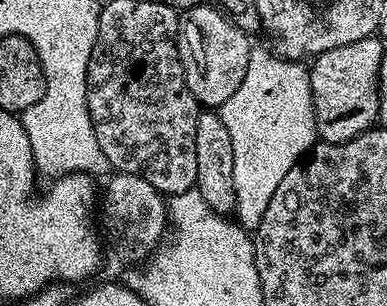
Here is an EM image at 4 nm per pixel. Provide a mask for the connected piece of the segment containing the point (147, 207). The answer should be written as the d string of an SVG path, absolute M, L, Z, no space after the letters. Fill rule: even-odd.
M118 171L110 174L107 181L107 190L101 193L101 225L111 236L111 245L115 253L127 263L143 263L147 258L160 248L165 234L169 229L167 216L167 201L164 194L159 193L145 183L137 175L129 175ZM164 232L164 233L163 233ZM160 240L160 241L159 241Z

